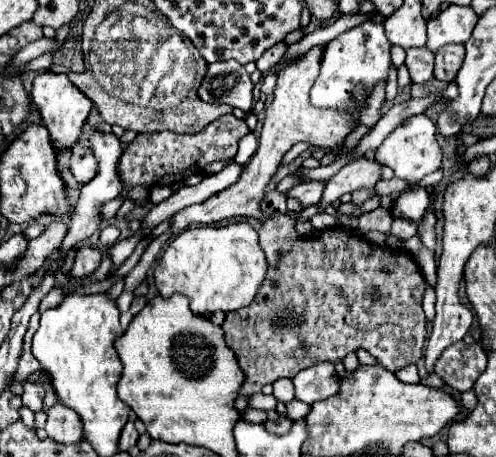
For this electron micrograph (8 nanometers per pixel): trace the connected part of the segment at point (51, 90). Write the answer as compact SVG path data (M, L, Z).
M53 72L37 74L31 90L31 100L37 106L43 124L49 128L49 138L55 154L59 154L61 150L71 150L79 142L81 128L87 122L87 116L93 108L91 100L87 100L87 96L83 96L83 92L79 92L65 74L53 74Z

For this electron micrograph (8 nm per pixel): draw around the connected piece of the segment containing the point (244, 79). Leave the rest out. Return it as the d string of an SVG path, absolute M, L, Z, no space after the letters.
M235 60L215 62L207 66L207 74L197 88L203 102L209 104L229 104L249 112L253 102L253 84L249 74Z

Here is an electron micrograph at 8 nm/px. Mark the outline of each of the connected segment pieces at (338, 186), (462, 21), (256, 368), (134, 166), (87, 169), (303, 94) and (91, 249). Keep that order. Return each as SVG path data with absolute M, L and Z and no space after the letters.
M361 156L359 160L351 160L347 168L341 168L329 182L323 192L323 198L319 202L319 212L325 210L333 200L339 200L341 194L353 192L359 188L373 188L381 180L381 168L383 164L377 160L369 160Z
M449 6L427 20L427 48L437 52L445 44L465 44L479 16L471 6Z
M279 212L261 224L259 244L269 262L267 276L253 304L229 312L223 322L227 346L235 352L245 372L241 394L257 394L265 384L273 384L279 378L293 378L299 370L317 362L343 360L349 352L357 352L359 348L365 348L391 372L419 362L427 336L427 320L421 308L427 282L417 262L403 248L377 246L357 234L355 230L333 226L313 236L299 236L289 214Z
M225 114L211 122L205 130L197 134L173 134L173 132L155 132L155 134L137 134L137 138L125 148L119 160L119 174L123 184L177 184L191 174L201 174L207 164L217 160L231 160L237 154L237 142L249 134L245 120Z
M77 144L71 150L71 172L73 172L75 180L79 180L83 184L93 180L93 176L97 172L97 160L95 160L91 148Z
M325 44L313 46L305 56L301 56L297 62L289 64L287 68L283 68L277 74L277 88L275 88L273 100L265 108L265 122L263 122L261 136L259 136L259 148L251 156L249 164L245 164L243 176L239 176L239 180L235 184L231 184L231 188L225 188L223 192L217 192L215 196L211 196L205 202L193 204L193 206L177 212L171 222L173 232L181 232L189 226L191 228L209 226L209 224L215 224L219 220L233 218L233 216L261 220L259 202L267 190L267 184L271 182L273 174L277 172L277 168L281 164L283 154L295 142L305 140L305 142L311 142L313 146L319 146L325 150L335 150L357 128L357 124L347 124L347 116L343 116L343 112L331 112L331 108L315 108L309 100L309 90L315 82L315 76L319 74L319 60L323 56L323 48L325 48Z
M91 244L81 246L75 254L75 264L73 264L71 276L77 280L89 276L91 272L95 272L99 268L101 258L103 258L103 252L97 246L91 246Z

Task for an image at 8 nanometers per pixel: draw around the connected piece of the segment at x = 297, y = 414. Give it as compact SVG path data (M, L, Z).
M293 400L293 402L287 404L287 412L289 412L289 418L291 418L291 420L305 418L309 410L311 410L311 406L309 406L309 404L303 404L303 402L299 402L299 400Z

